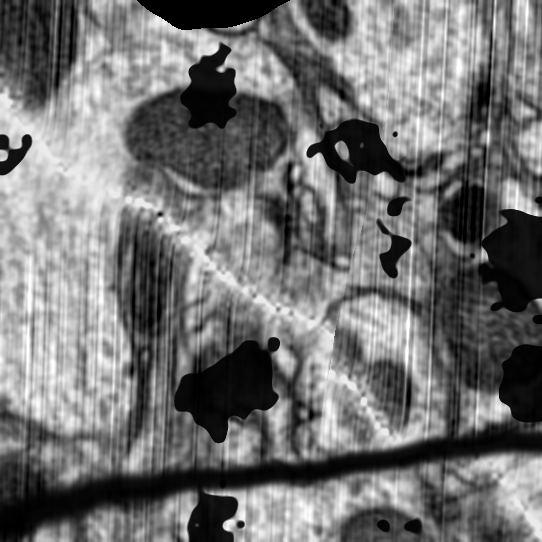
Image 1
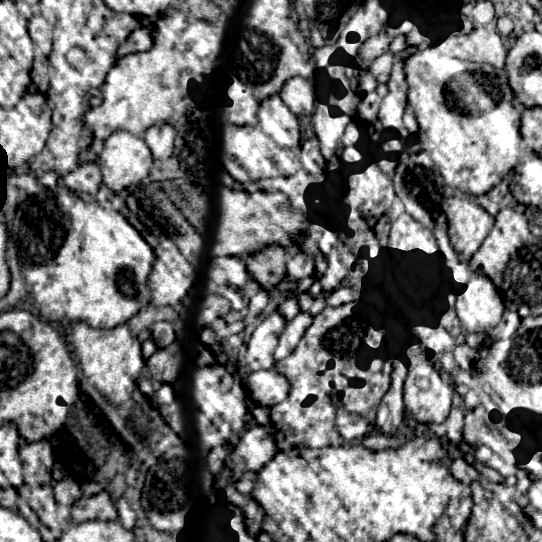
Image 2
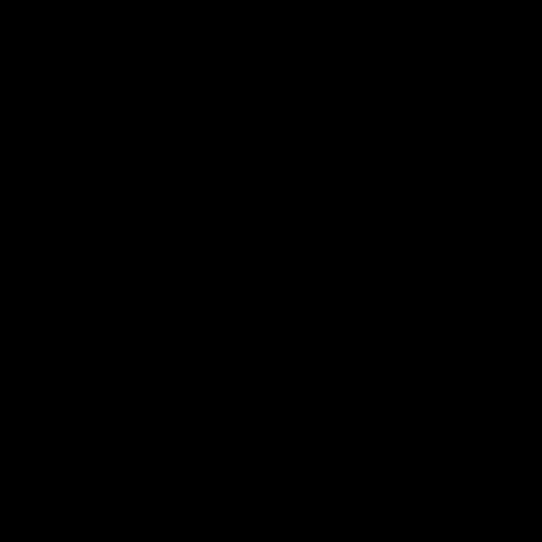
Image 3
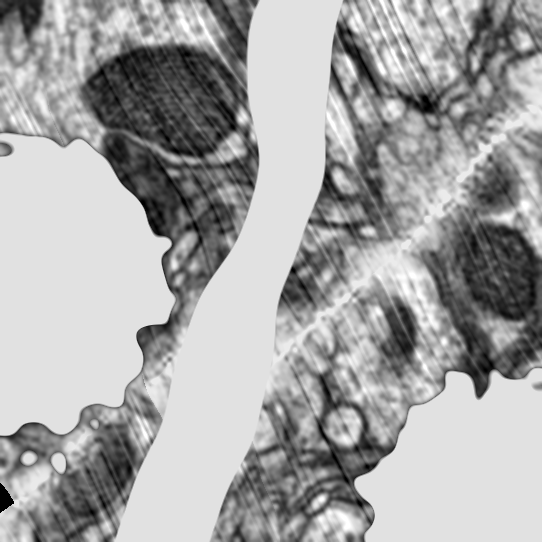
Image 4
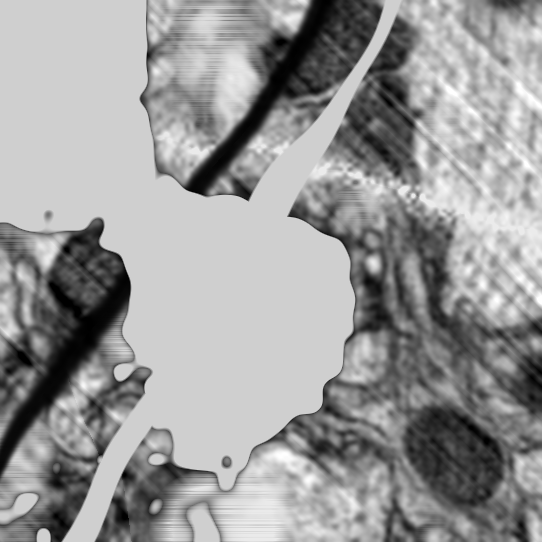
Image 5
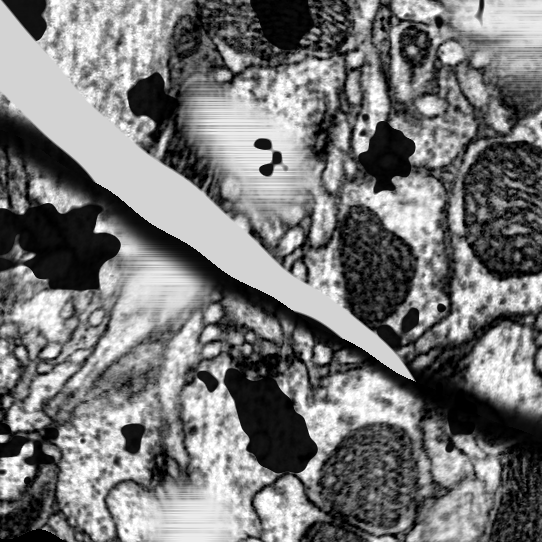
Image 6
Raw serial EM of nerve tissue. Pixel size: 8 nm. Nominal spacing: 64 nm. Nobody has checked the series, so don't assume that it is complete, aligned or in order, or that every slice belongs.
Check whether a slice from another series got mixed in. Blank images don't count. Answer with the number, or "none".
2

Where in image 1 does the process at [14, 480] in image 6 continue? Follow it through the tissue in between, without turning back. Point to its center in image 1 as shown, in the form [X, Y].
[53, 539]

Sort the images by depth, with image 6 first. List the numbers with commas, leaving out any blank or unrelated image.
6, 1, 5, 4

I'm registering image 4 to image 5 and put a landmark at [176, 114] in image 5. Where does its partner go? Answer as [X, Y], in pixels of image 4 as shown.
[391, 153]

